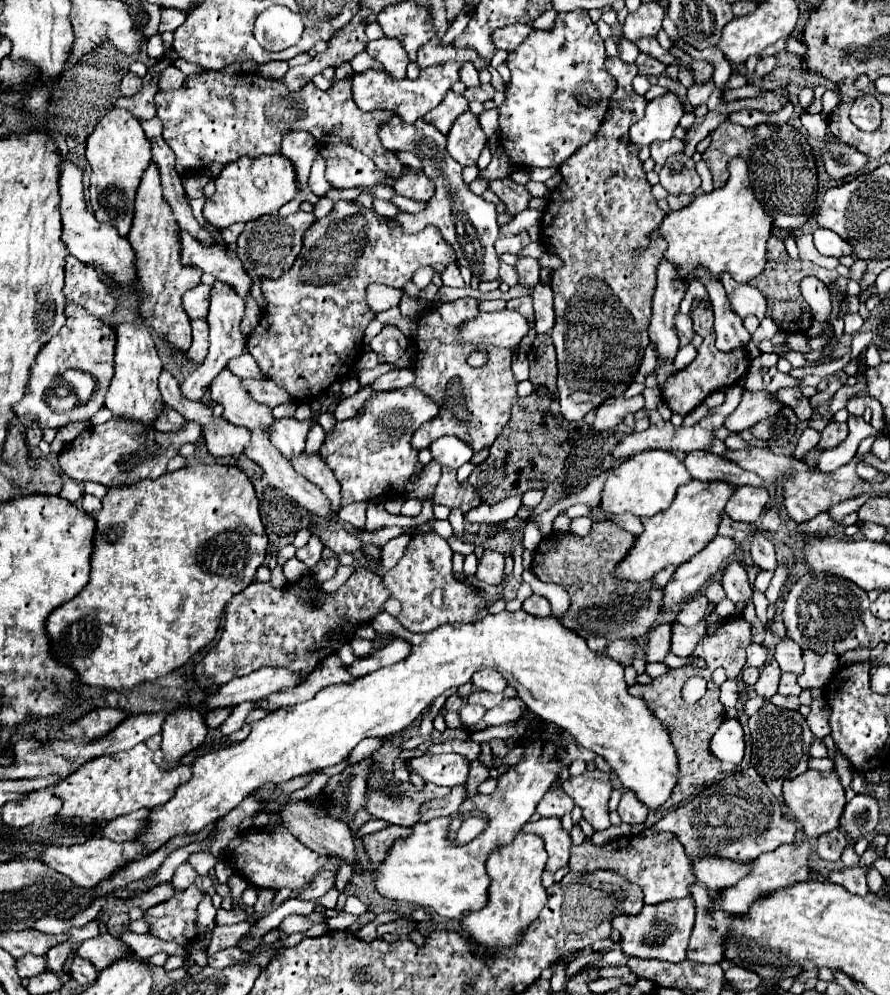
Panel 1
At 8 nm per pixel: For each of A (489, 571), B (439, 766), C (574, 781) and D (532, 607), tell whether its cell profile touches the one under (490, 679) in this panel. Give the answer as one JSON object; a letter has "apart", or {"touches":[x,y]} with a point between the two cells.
{"A":"apart","B":"apart","C":"apart","D":"apart"}

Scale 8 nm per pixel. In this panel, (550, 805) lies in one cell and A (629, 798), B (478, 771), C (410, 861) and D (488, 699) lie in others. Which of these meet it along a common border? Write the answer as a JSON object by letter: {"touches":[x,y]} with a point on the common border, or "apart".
{"A":"apart","B":"apart","C":{"touches":[545,793]},"D":"apart"}

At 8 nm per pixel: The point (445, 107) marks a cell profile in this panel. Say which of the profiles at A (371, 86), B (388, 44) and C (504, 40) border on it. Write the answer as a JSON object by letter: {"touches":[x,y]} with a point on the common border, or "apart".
{"A":{"touches":[437,105]},"B":"apart","C":"apart"}

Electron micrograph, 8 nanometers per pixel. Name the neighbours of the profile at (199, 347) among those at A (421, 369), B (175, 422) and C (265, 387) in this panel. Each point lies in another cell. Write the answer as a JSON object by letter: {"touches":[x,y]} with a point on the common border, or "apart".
{"A":"apart","B":"apart","C":"apart"}

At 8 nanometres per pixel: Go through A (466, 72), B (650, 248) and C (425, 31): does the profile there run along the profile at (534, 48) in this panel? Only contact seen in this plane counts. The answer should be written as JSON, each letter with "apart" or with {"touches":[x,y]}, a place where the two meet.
{"A":"apart","B":{"touches":[588,140]},"C":"apart"}

